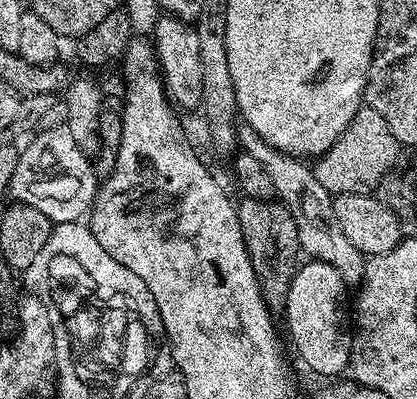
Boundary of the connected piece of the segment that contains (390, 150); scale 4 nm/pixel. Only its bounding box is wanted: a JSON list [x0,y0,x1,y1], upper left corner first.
[313,106,399,197]

